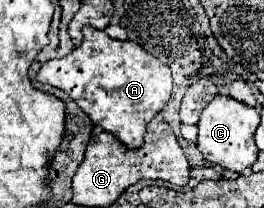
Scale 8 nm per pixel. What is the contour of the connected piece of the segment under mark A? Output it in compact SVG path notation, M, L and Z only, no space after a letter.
M92 26L82 28L84 40L78 48L74 48L68 56L58 60L48 60L38 70L38 82L56 86L70 94L70 98L90 116L90 120L100 126L104 132L114 134L128 148L140 148L144 144L144 132L148 122L164 108L172 92L172 74L170 68L158 62L152 54L148 54L140 44L130 40L112 40L104 30L96 30Z

